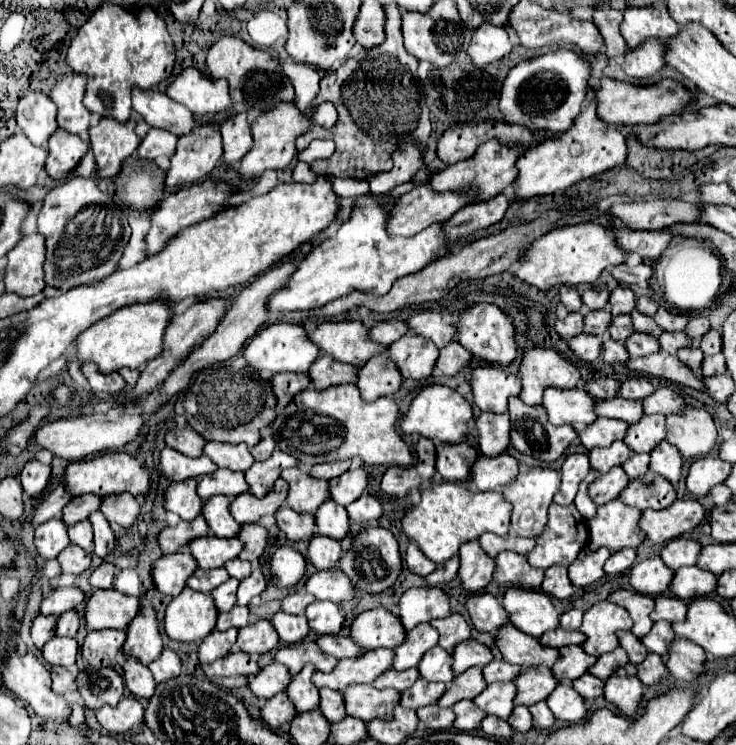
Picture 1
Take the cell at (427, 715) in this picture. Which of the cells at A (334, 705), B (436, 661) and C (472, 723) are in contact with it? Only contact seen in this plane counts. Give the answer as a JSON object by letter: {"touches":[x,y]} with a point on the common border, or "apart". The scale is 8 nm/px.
{"A":"apart","B":"apart","C":{"touches":[454,718]}}

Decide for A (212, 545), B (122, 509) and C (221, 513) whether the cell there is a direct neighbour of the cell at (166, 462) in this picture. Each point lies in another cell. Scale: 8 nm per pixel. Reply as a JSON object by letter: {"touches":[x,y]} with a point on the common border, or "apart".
{"A":"apart","B":"apart","C":"apart"}

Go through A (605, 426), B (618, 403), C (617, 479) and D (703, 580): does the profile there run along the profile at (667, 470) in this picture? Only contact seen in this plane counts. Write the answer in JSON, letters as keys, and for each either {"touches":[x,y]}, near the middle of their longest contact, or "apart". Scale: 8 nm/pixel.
{"A":"apart","B":"apart","C":"apart","D":"apart"}

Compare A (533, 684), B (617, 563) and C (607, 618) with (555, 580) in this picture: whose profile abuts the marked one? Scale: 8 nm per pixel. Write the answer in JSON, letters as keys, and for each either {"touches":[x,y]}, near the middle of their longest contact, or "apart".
{"A":"apart","B":"apart","C":"apart"}

